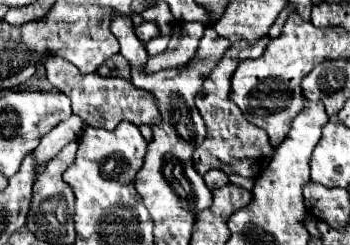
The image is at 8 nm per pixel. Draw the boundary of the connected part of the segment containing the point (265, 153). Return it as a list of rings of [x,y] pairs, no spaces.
[[[265,35],[263,39],[257,39],[255,43],[243,43],[243,39],[239,43],[233,43],[231,49],[225,53],[225,57],[219,61],[219,65],[213,69],[213,73],[205,79],[203,89],[197,93],[195,105],[207,125],[205,141],[193,151],[193,165],[199,173],[207,173],[209,169],[223,169],[225,173],[237,173],[243,177],[259,177],[265,171],[267,163],[271,161],[273,147],[269,147],[269,135],[263,129],[251,125],[243,117],[239,107],[231,103],[231,97],[229,97],[231,75],[235,73],[235,67],[245,59],[257,59],[259,55],[263,55],[267,41],[269,37]]]

